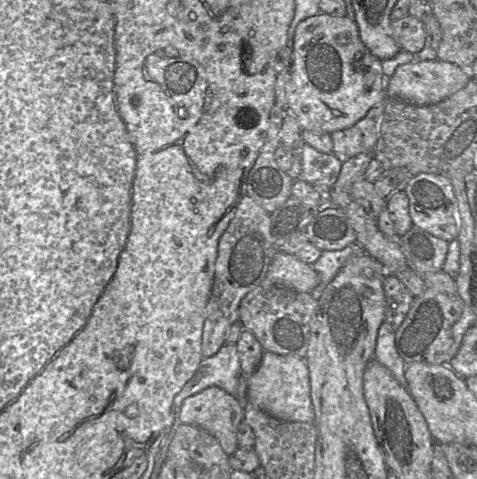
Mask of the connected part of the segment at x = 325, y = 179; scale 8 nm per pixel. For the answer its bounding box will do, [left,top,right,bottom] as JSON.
[297,142,343,194]

